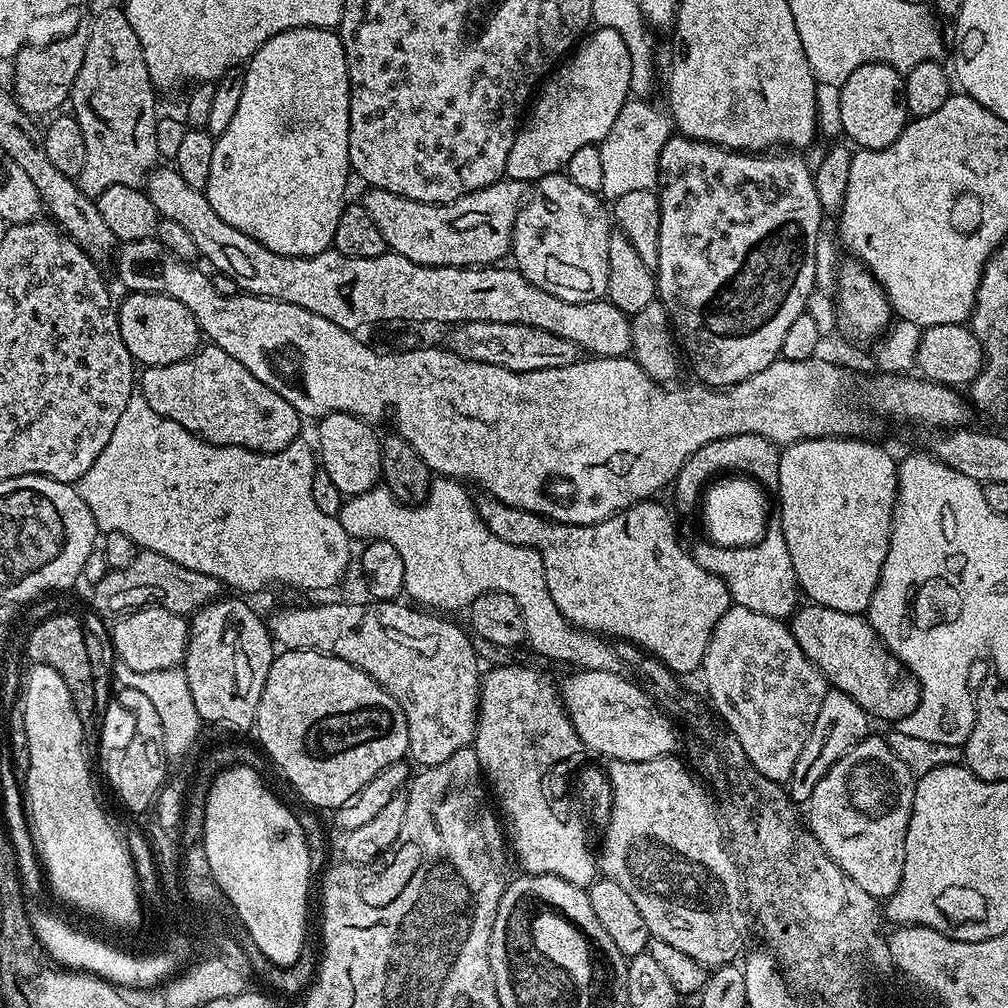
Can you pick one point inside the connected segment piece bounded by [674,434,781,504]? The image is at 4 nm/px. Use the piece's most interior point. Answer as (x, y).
(749, 455)

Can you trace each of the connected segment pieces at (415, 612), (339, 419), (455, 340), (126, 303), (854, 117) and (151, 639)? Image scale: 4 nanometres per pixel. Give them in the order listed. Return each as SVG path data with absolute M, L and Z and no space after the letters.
M396 600L367 603L312 604L309 608L284 608L272 617L267 617L266 623L273 641L281 649L321 652L327 656L342 658L342 662L350 662L350 666L358 666L358 670L370 674L370 678L374 678L374 682L382 685L386 694L390 694L390 698L394 698L394 702L402 706L402 714L406 714L408 756L416 759L420 766L446 762L450 754L469 747L476 738L482 668L476 665L473 637L467 631L464 633L452 621L455 619L445 618L416 606L407 608Z
M332 412L328 416L319 417L320 429L316 432L315 443L318 445L318 460L322 470L330 474L330 479L345 497L360 495L377 487L381 483L380 475L380 442L373 425L359 416L351 416L345 412Z
M470 322L457 324L451 329L447 347L456 356L474 362L486 362L515 372L550 370L572 364L578 358L578 349L566 338L558 338L534 326L507 324L506 322Z
M128 292L125 300L118 304L118 326L126 350L130 350L137 365L157 368L174 362L182 362L197 352L202 344L202 333L194 314L166 294Z
M888 64L858 66L858 70L854 70L854 74L850 74L850 78L846 78L846 82L839 85L838 92L840 92L840 124L844 127L845 134L849 136L847 139L857 149L890 146L900 137L902 130L910 122L908 107L904 101L904 76Z
M149 606L138 608L121 615L115 625L111 625L112 647L116 650L119 663L132 670L166 670L180 668L184 662L184 652L188 648L189 621L165 608Z

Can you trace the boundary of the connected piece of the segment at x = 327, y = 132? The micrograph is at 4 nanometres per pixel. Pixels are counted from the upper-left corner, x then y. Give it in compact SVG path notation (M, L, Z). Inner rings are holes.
M295 28L286 30L274 38L270 38L259 48L244 68L244 89L242 102L238 102L238 111L230 126L226 126L223 134L216 137L214 159L210 161L210 182L206 195L210 206L214 206L214 214L222 218L222 222L230 222L234 230L242 230L242 234L250 234L266 250L274 250L274 254L287 256L313 256L322 254L332 248L334 230L338 230L338 218L342 218L342 210L346 203L344 191L348 188L350 165L348 163L348 111L352 91L348 85L348 67L346 54L340 41L339 31L330 28Z

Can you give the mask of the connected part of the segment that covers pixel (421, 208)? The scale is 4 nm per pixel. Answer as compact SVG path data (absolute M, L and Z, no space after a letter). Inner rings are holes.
M504 178L445 204L414 202L402 198L402 194L390 194L390 190L371 186L363 190L364 197L359 197L358 202L374 218L374 226L378 226L391 251L422 266L451 268L499 265L503 261L500 259L509 255L516 215L526 196L525 181Z

